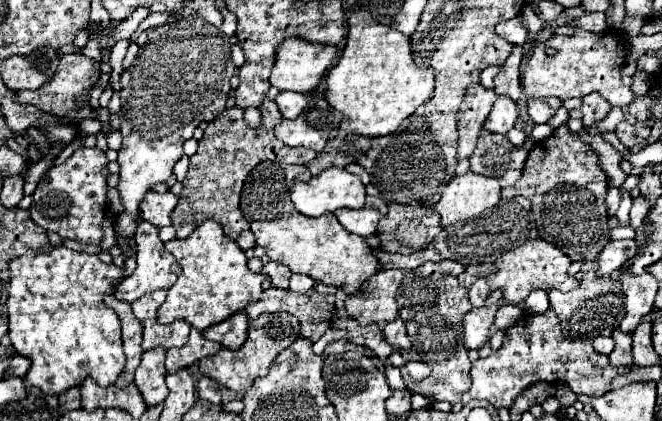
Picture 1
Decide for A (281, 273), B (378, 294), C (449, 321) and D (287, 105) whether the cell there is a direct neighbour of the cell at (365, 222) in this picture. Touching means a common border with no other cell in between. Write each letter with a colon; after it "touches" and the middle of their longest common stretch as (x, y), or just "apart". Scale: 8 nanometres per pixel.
A: apart
B: apart
C: apart
D: apart

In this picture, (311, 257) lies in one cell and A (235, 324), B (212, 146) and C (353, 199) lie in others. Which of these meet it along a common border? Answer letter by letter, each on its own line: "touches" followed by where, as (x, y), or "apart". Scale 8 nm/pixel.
A: apart
B: touches (246, 178)
C: touches (297, 209)

